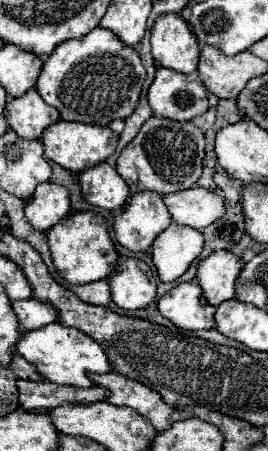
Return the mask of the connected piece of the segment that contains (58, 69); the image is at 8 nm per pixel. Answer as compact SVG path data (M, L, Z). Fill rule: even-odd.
M95 27L81 39L69 39L55 47L55 51L43 63L37 91L47 105L59 111L61 119L109 125L113 119L125 119L133 113L143 81L145 69L139 55L131 47L123 45L115 33ZM107 83L111 89L105 89Z

